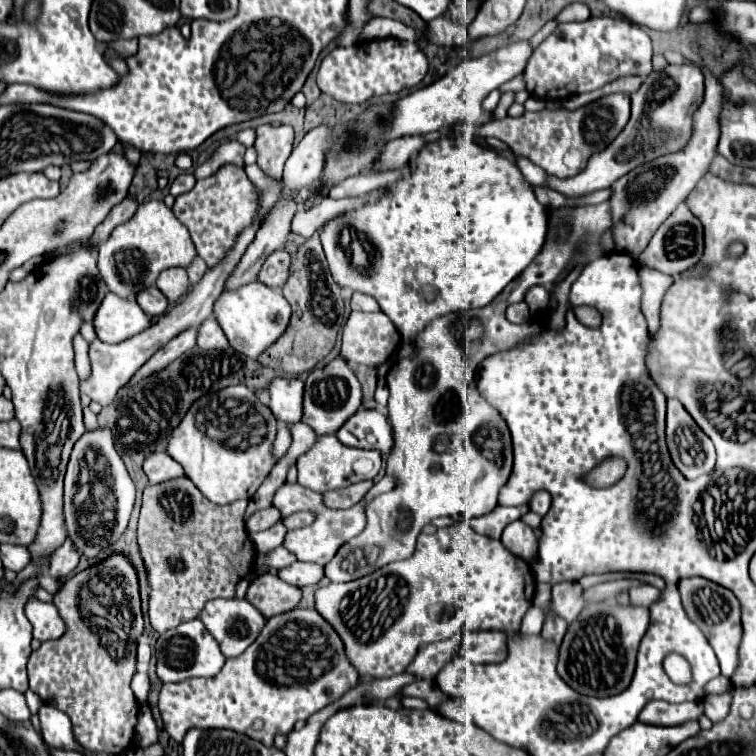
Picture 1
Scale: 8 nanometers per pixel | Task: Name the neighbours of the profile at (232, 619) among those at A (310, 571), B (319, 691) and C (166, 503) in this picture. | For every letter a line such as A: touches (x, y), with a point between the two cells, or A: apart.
A: apart
B: touches (250, 644)
C: touches (213, 599)

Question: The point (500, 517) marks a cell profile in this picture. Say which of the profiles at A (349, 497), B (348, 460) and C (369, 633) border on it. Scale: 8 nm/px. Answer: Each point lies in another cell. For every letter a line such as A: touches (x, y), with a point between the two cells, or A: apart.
A: apart
B: apart
C: touches (480, 533)

